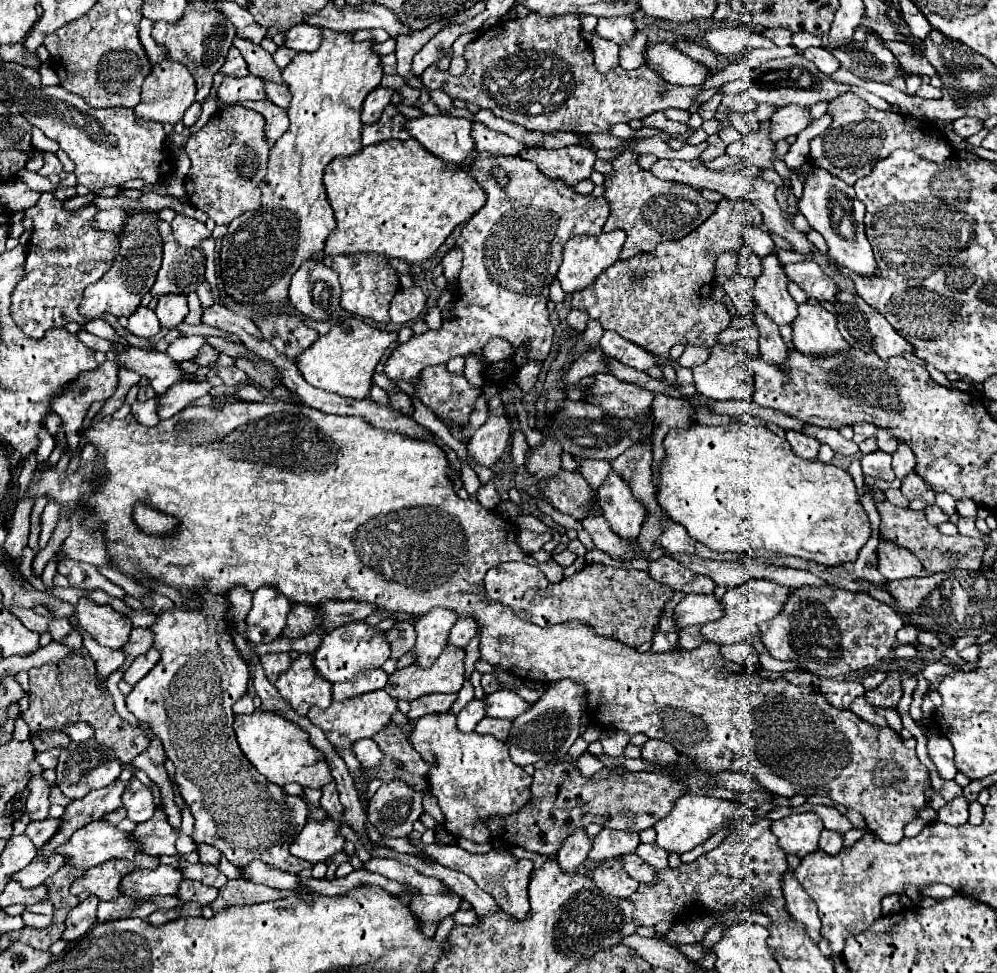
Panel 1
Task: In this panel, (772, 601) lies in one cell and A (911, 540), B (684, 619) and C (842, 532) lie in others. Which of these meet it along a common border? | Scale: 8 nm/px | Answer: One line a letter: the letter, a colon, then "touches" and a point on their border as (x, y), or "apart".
A: apart
B: touches (715, 619)
C: apart

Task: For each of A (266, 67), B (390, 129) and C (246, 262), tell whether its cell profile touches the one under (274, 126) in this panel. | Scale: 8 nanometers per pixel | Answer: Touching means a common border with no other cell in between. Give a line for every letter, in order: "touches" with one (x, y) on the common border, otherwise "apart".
A: apart
B: apart
C: touches (284, 130)

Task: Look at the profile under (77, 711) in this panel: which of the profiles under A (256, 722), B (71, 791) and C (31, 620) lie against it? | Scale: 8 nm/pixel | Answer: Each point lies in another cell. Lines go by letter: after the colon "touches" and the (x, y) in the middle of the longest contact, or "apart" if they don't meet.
A: apart
B: touches (109, 748)
C: apart

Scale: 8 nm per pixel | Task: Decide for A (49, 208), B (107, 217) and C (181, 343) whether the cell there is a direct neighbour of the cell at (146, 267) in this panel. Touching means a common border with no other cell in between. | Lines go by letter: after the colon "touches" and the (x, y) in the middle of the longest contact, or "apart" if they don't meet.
A: touches (96, 281)
B: touches (124, 224)
C: apart

